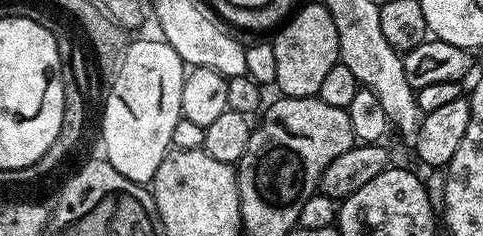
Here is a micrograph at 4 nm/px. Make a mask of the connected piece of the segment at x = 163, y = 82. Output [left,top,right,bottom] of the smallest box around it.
[103,38,185,186]

